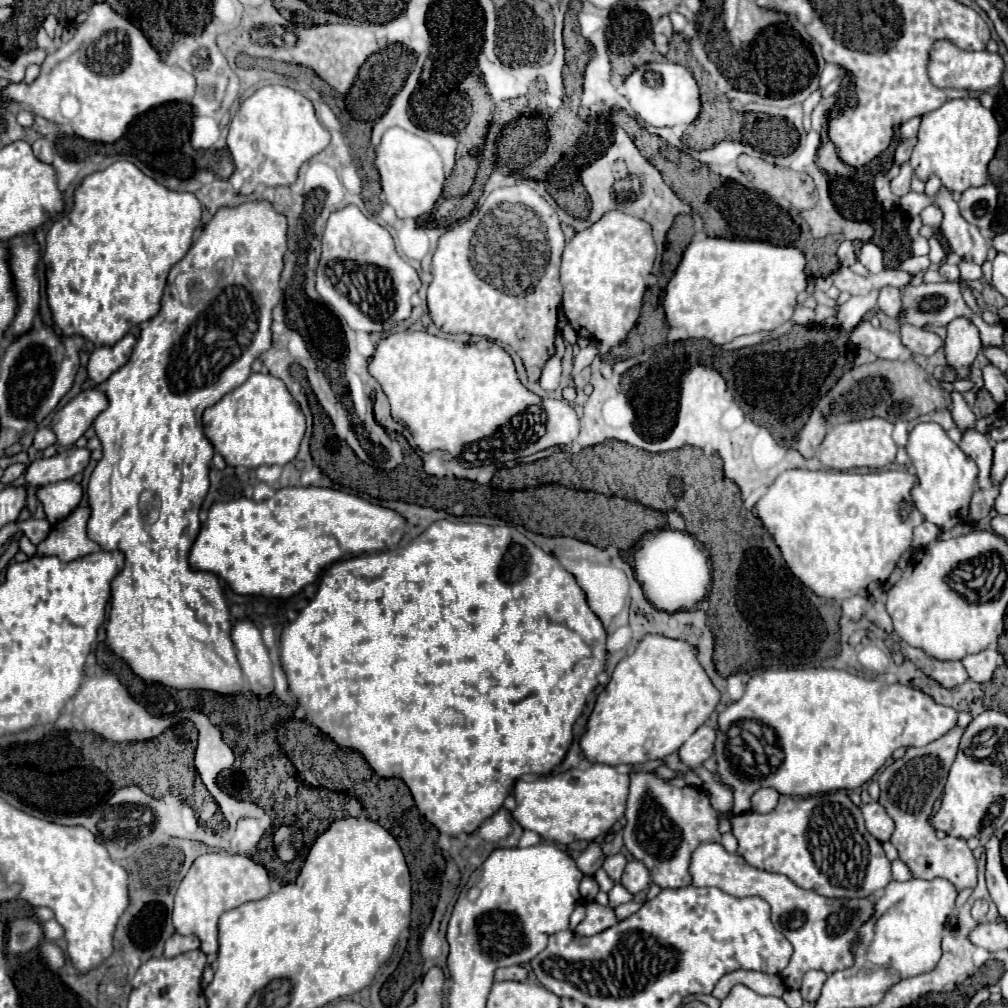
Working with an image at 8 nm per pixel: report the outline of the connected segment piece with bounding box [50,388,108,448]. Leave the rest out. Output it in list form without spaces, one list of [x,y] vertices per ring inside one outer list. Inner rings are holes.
[[[88,388],[80,392],[76,398],[72,398],[64,408],[60,408],[50,428],[54,430],[58,444],[64,448],[74,446],[74,442],[92,426],[94,418],[108,406],[108,400],[96,392],[96,388]]]

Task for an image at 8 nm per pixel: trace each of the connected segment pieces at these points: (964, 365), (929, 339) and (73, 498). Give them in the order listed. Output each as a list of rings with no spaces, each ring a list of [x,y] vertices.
[[[956,318],[946,326],[946,334],[948,334],[944,342],[946,366],[954,368],[958,378],[968,378],[972,362],[982,348],[978,328],[964,318]]]
[[[912,324],[900,326],[900,338],[902,338],[902,344],[910,348],[912,354],[920,354],[920,356],[932,356],[938,348],[942,348],[940,336]]]
[[[72,480],[46,484],[36,492],[50,524],[64,520],[82,500],[82,486]]]

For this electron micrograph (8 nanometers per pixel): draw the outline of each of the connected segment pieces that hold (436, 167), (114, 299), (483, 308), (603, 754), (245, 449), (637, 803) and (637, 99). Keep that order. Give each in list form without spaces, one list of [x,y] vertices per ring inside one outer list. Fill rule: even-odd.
[[[390,128],[384,132],[380,144],[376,146],[374,164],[380,174],[384,198],[396,210],[398,218],[418,218],[420,214],[426,214],[434,208],[436,200],[442,194],[446,176],[442,158],[428,140],[402,128]]]
[[[114,162],[106,170],[86,176],[74,190],[72,210],[52,224],[44,246],[48,306],[62,336],[76,334],[96,346],[112,346],[134,324],[142,324],[156,316],[166,276],[188,252],[200,216],[202,208],[194,194],[168,190],[138,170],[132,162]]]
[[[522,184],[494,190],[478,210],[450,225],[440,236],[432,258],[432,282],[426,290],[428,312],[436,328],[450,334],[484,336],[508,344],[522,358],[528,380],[536,382],[542,366],[554,354],[558,306],[562,302],[558,274],[562,250],[564,234],[560,220],[542,196],[530,194]]]
[[[648,634],[638,644],[636,652],[618,662],[604,692],[598,694],[596,706],[586,722],[586,732],[580,738],[582,756],[592,764],[640,764],[648,760],[662,760],[676,752],[696,728],[700,728],[714,712],[720,692],[714,688],[704,668],[696,660],[696,652],[682,640],[672,640],[658,634]]]
[[[262,372],[250,374],[244,384],[224,394],[218,404],[204,412],[202,420],[206,438],[212,442],[214,450],[222,454],[226,464],[244,468],[288,464],[298,454],[306,432],[306,418],[284,382]]]
[[[652,772],[630,774],[624,846],[634,860],[648,868],[652,882],[660,888],[682,888],[692,884],[692,878],[688,876],[688,856],[704,840],[720,842],[722,834],[718,822],[720,812],[710,806],[704,790],[694,786],[670,786]]]
[[[668,60],[648,62],[636,68],[624,80],[624,96],[628,98],[636,118],[648,124],[644,128],[650,134],[664,138],[666,142],[674,142],[674,132],[670,128],[652,128],[652,126],[675,126],[675,130],[682,135],[700,112],[700,90],[698,90],[696,80],[684,66],[668,62]]]

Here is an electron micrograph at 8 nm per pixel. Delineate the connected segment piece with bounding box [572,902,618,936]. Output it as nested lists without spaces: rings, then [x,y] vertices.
[[[586,902],[586,918],[572,930],[578,936],[594,936],[602,930],[614,926],[618,920],[614,916],[614,910],[608,906],[600,906],[596,902]]]

